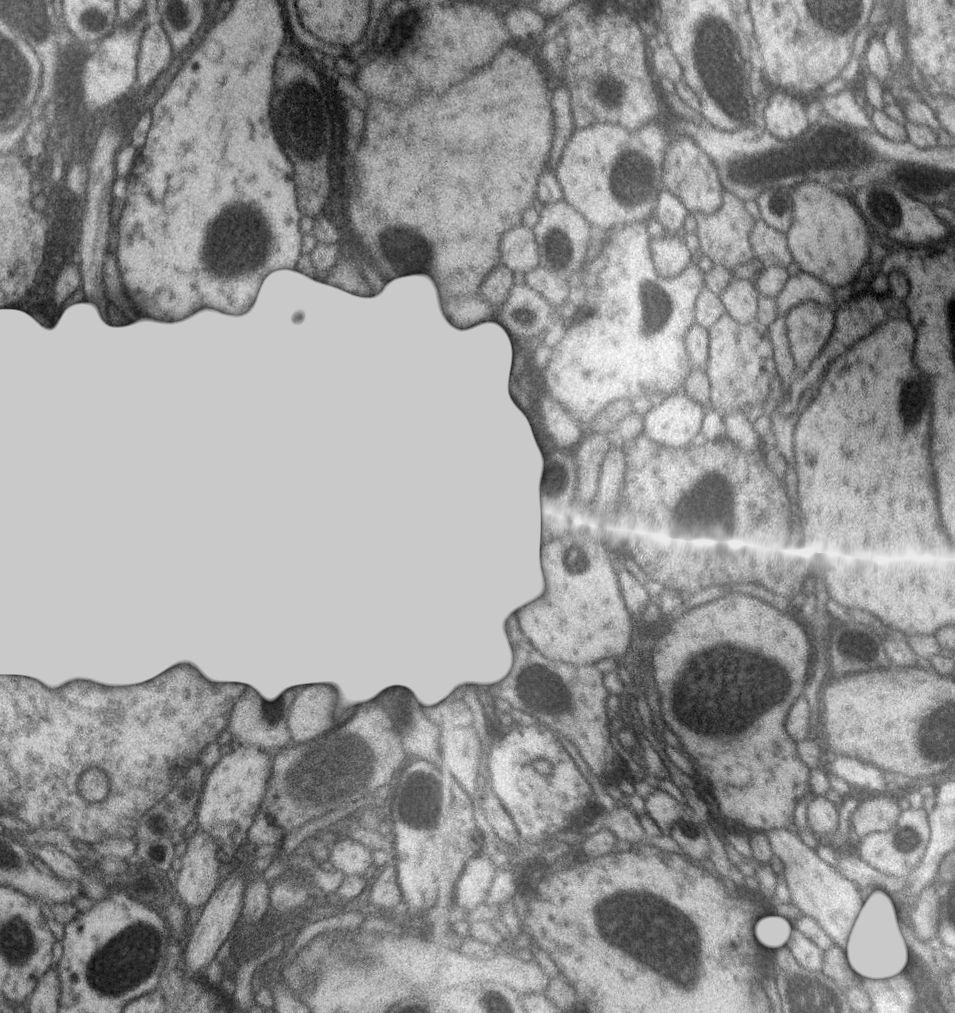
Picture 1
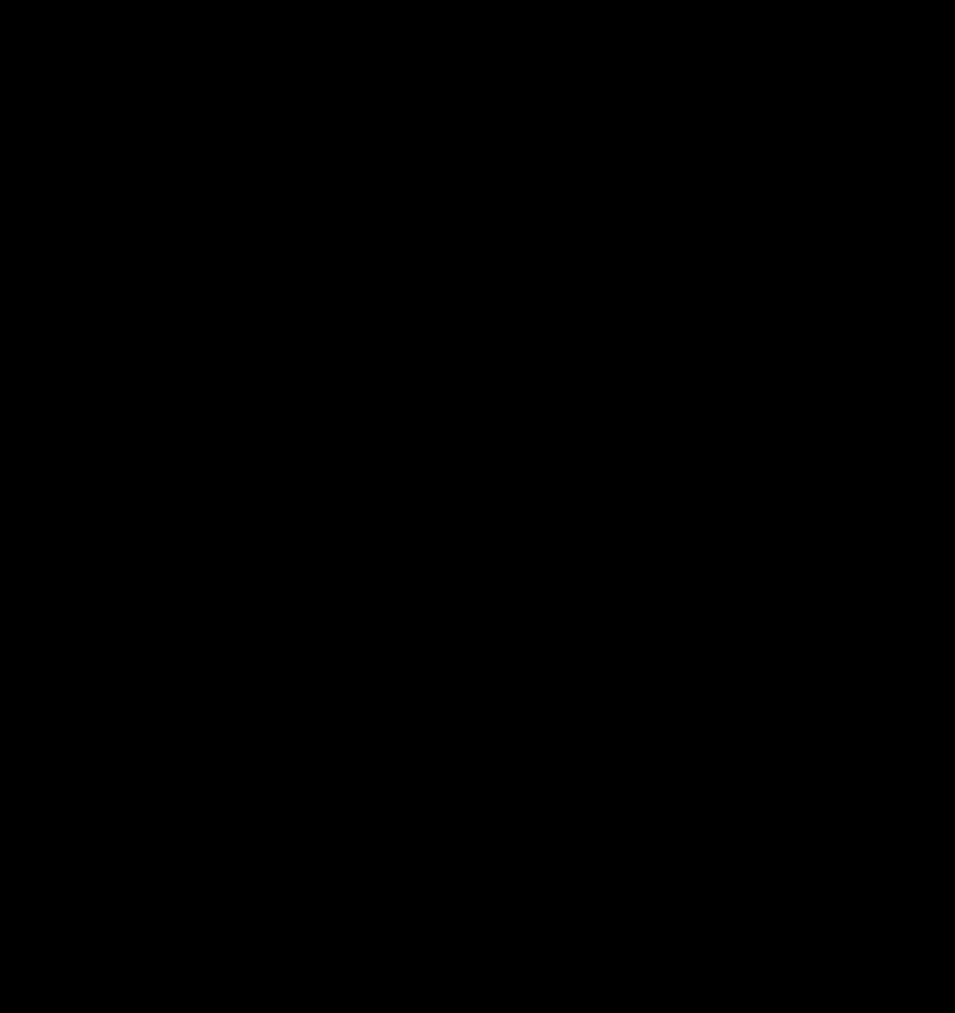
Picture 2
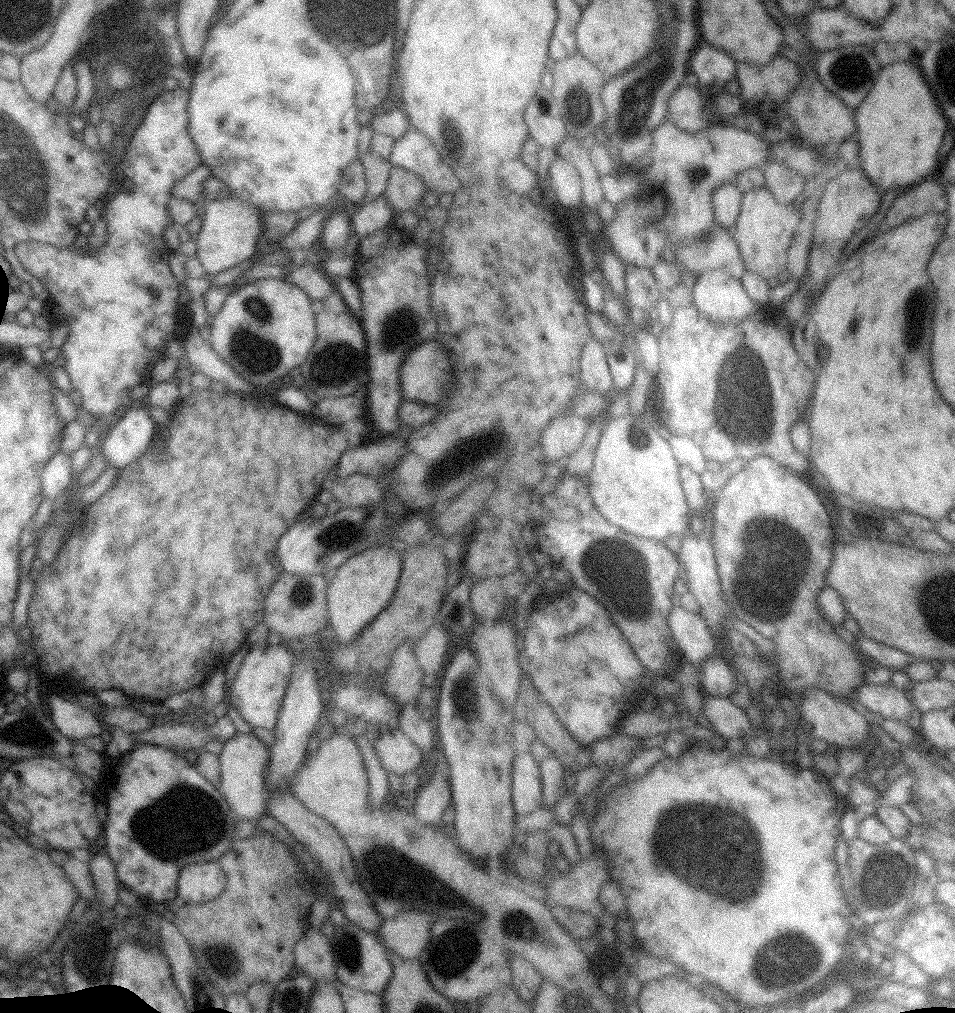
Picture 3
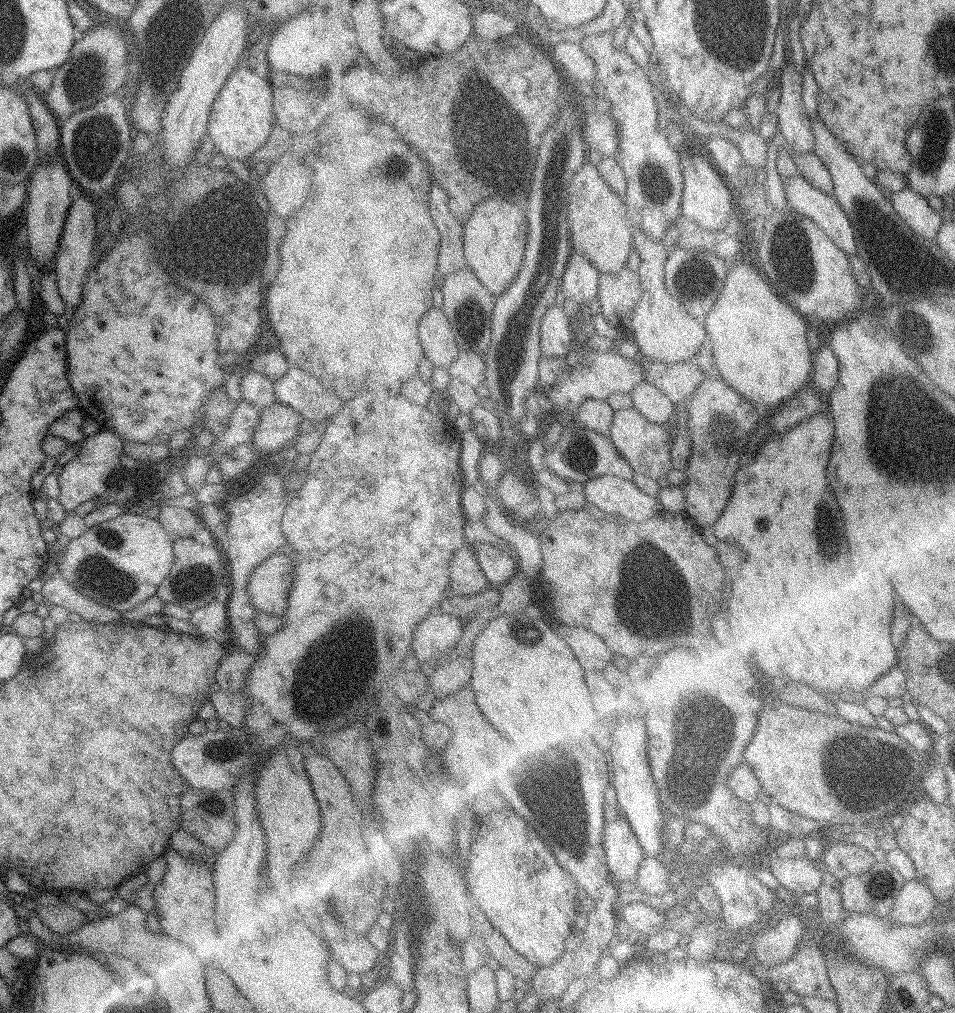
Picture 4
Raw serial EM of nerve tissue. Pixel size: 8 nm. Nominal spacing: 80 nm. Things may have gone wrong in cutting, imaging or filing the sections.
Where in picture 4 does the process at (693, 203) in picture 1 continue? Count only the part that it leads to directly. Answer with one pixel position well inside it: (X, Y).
(599, 224)

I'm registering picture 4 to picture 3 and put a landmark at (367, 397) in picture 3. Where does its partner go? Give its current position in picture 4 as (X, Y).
(229, 611)

